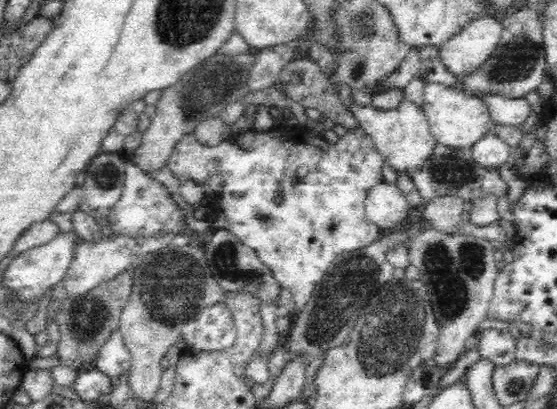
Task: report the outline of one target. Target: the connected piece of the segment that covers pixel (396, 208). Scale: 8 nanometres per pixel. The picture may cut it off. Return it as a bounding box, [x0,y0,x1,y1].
[365,178,410,230]

